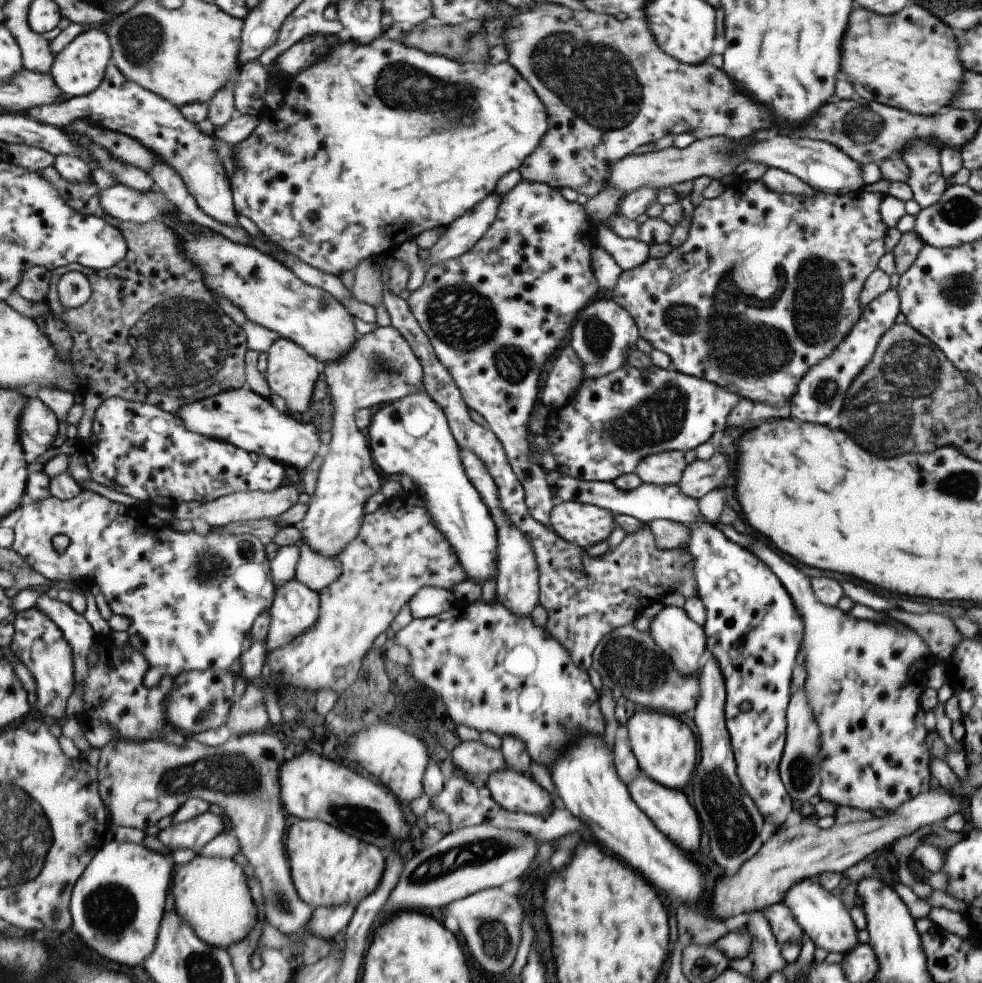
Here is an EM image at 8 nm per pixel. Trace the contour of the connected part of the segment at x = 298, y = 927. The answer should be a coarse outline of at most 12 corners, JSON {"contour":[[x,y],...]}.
{"contour":[[111,740],[99,785],[111,826],[145,831],[191,797],[223,808],[263,882],[265,920],[309,932],[283,850],[285,744]]}

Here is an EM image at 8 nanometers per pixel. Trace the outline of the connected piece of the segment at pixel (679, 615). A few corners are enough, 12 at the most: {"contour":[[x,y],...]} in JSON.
{"contour":[[664,606],[648,633],[683,676],[700,672],[703,628]]}

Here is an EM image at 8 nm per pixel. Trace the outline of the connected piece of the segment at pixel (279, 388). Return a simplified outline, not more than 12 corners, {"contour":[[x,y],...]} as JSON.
{"contour":[[293,340],[269,350],[265,376],[292,414],[309,410],[325,365]]}

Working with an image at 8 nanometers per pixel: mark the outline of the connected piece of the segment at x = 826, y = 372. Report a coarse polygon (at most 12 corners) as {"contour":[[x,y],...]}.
{"contour":[[896,288],[799,380],[790,417],[837,429],[847,386],[899,312]]}

